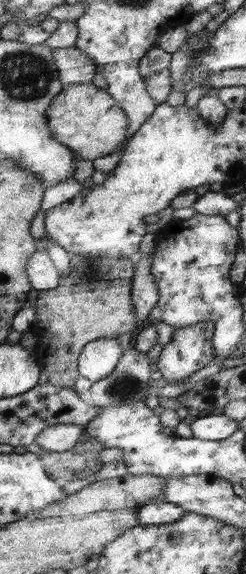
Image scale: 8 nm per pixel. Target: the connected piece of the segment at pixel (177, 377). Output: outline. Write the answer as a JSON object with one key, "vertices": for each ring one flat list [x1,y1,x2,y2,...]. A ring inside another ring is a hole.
{"vertices":[[206,321,173,331,172,340,164,346,160,357,156,361,167,383,183,381,196,371,201,371,204,367,211,364,212,359,216,359,214,329,214,321]]}

